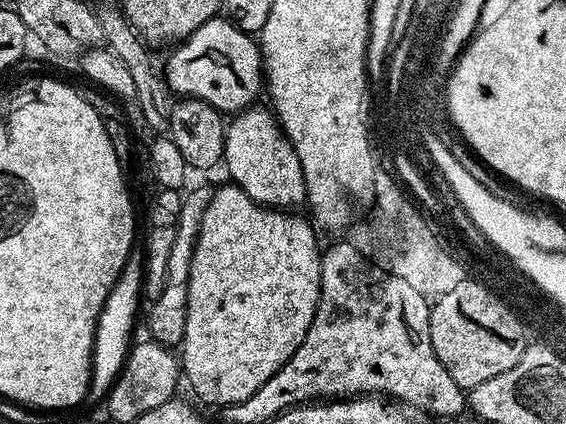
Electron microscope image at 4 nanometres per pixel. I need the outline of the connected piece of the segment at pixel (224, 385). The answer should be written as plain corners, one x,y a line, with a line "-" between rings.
234,184
227,185
220,187
217,185
213,189
212,198
209,200
206,212
200,221
196,247
190,260
190,280
188,281
188,299
186,300
186,328
184,329
182,343
182,351
184,350
184,354
182,353
183,377
186,382
192,385
193,392
202,401
213,402
217,408
223,408
254,396
254,392
258,392
258,388
262,388
262,384
266,384
266,380
270,380
270,376
274,376
274,372
278,372
282,368
282,364
286,364
286,360
290,360
290,356
294,356
294,352
298,352
298,344
302,344
302,340
306,340
306,332
314,320
316,305
320,302
322,246
321,243
316,243
317,227
307,217
305,217
306,219
299,218
296,215
299,213
260,206
250,196
246,196
246,192
242,192
242,188
238,188

